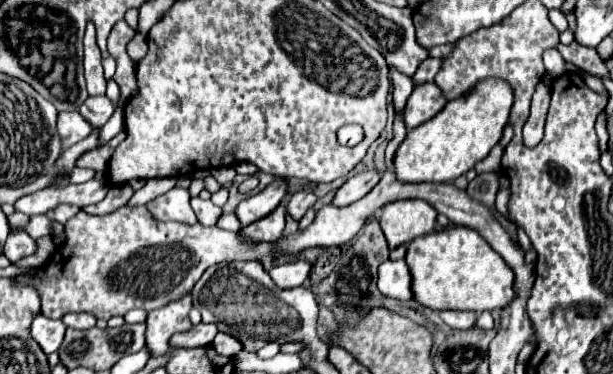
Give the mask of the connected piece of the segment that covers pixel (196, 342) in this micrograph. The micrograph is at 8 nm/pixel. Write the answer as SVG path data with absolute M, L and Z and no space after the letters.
M200 322L198 326L192 326L192 328L186 330L186 332L174 334L174 336L170 338L170 346L172 346L172 348L202 348L202 346L212 344L216 332L218 332L218 330L216 330L216 324Z

